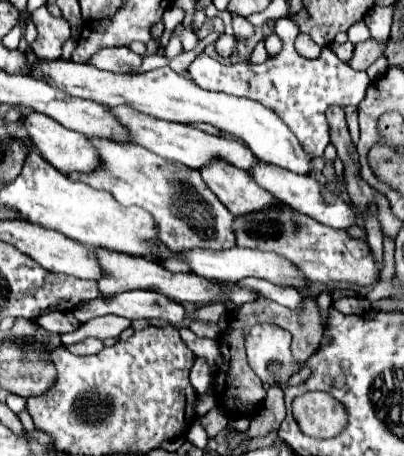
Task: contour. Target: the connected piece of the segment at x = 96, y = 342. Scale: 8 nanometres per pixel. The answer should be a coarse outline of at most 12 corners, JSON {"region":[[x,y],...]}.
{"region":[[88,337],[68,349],[76,355],[92,355],[106,347],[102,339]]}

